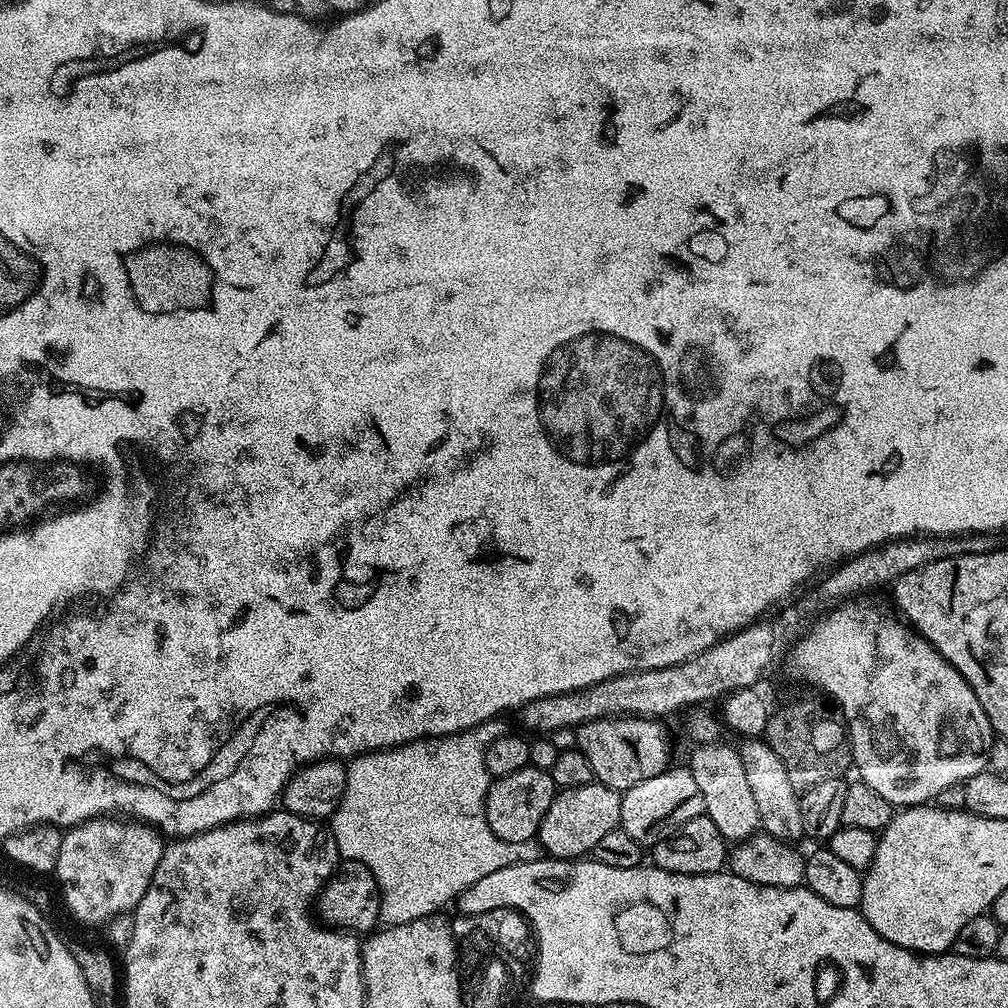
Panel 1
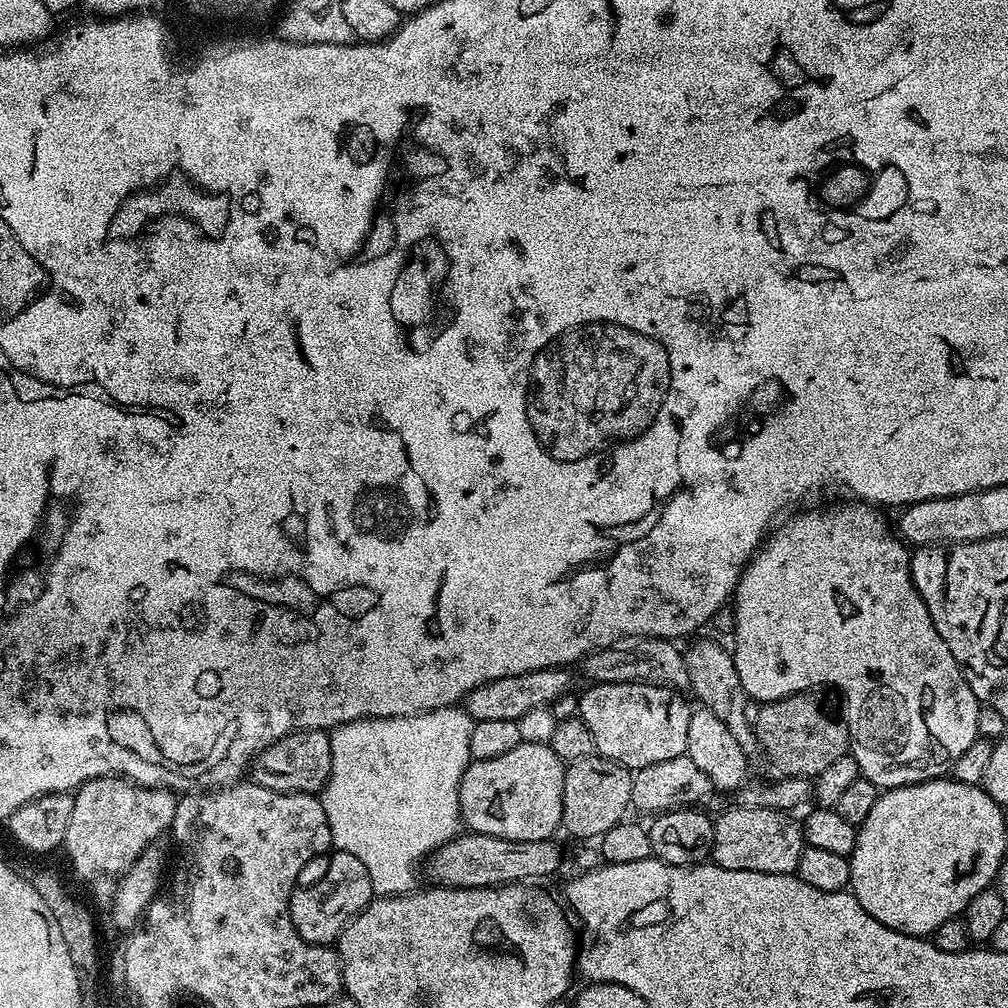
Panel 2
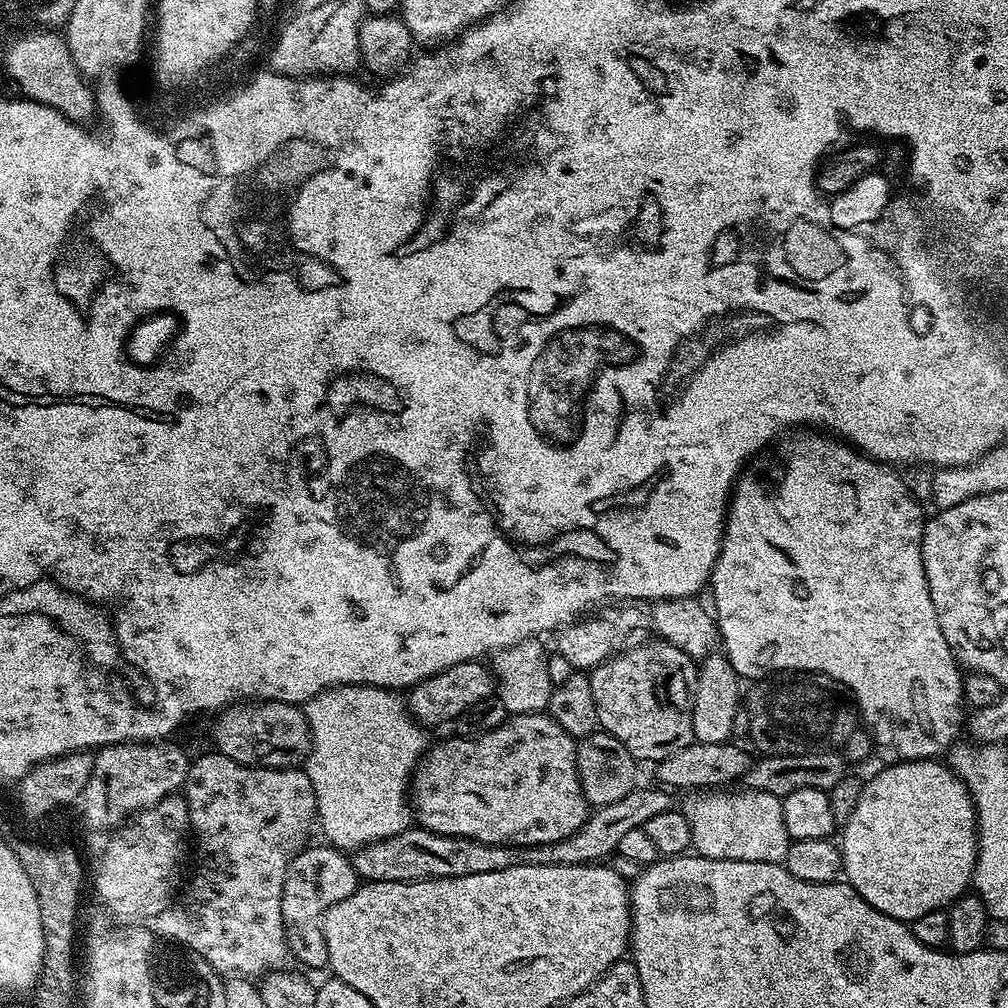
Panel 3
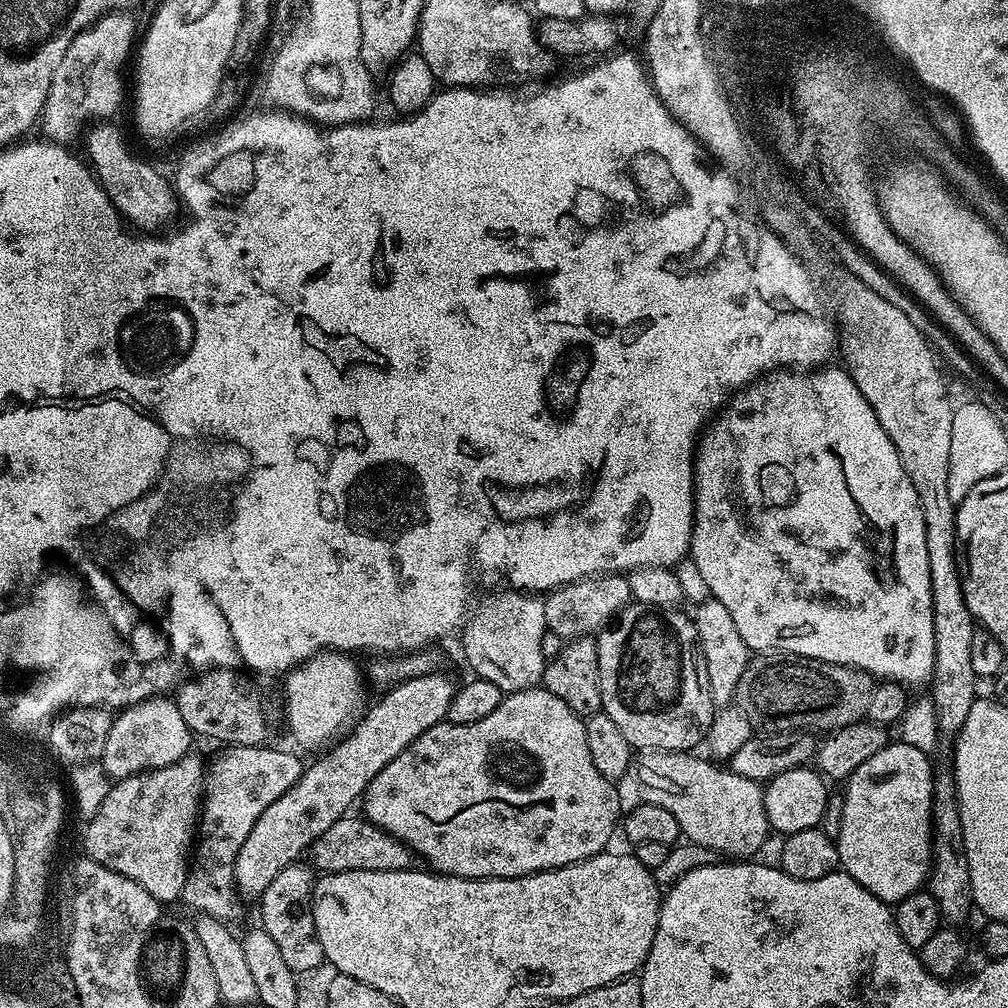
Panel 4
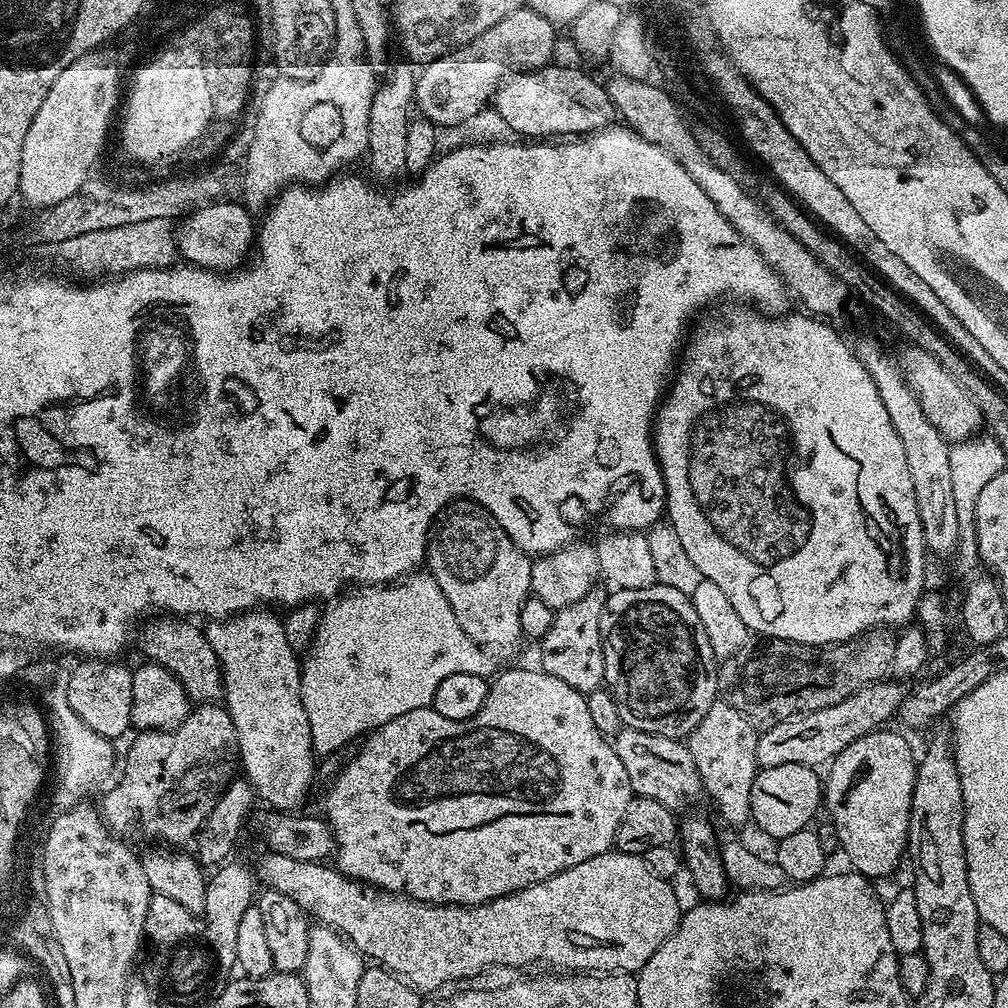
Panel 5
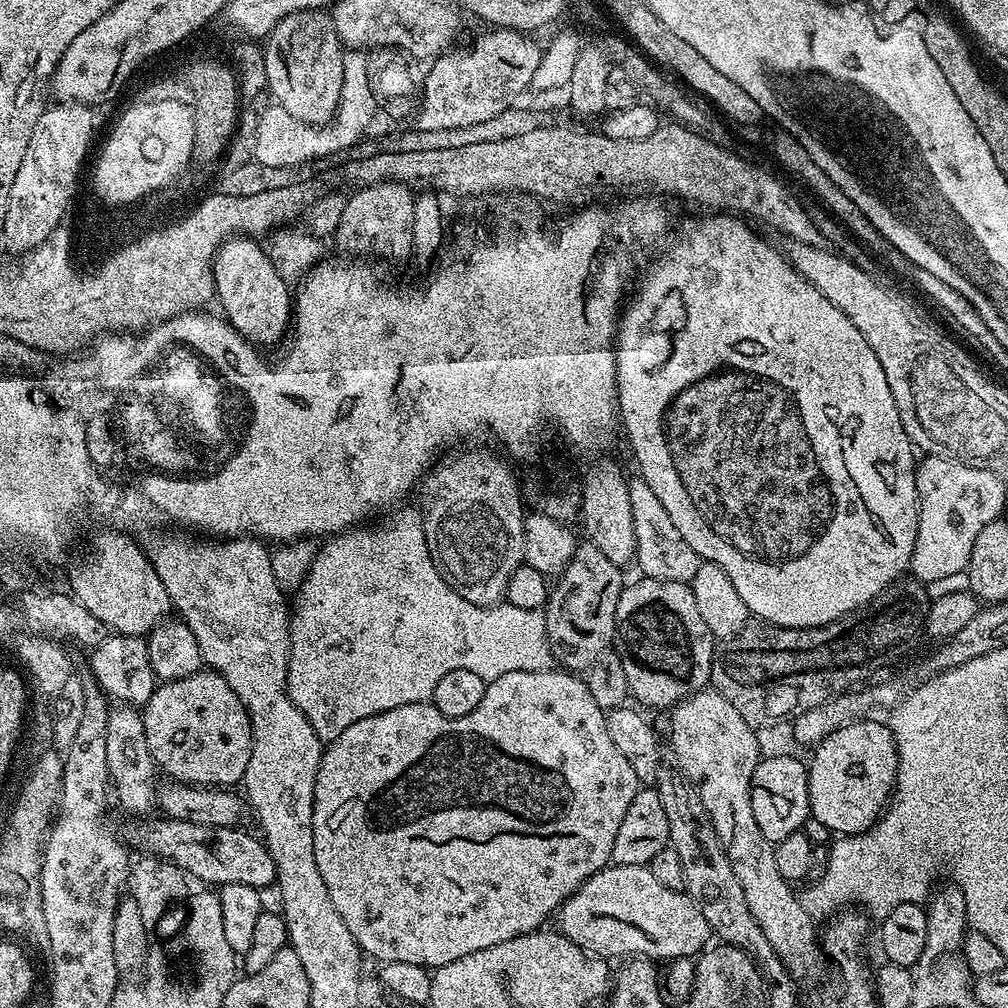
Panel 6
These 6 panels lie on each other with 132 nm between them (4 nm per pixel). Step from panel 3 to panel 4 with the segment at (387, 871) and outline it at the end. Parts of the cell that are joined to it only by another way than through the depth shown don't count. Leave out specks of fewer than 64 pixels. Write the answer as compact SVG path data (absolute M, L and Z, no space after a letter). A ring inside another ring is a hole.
M360 814L338 818L338 822L312 844L311 856L311 867L320 874L346 870L406 870L414 864L414 853L408 845Z

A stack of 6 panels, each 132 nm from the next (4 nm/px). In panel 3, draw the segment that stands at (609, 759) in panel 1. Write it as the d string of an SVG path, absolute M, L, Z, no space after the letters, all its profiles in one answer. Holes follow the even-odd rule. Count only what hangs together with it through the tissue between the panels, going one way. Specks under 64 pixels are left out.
M652 638L649 644L637 643L597 665L591 669L590 679L594 690L594 706L598 706L599 727L613 735L618 742L622 742L626 750L640 762L659 762L690 746L694 742L692 706L697 671L698 664L693 657L678 650L678 646L659 638Z

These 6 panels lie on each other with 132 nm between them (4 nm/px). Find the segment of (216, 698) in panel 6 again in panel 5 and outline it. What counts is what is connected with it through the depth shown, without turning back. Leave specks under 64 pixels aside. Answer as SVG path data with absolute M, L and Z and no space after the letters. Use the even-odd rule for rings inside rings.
M204 702L193 707L188 716L173 728L163 730L140 730L135 733L128 757L123 757L124 777L104 796L102 815L105 824L116 834L125 834L137 824L152 842L163 842L168 846L184 846L199 833L204 820L221 792L232 783L238 772L238 734L228 709L216 702Z

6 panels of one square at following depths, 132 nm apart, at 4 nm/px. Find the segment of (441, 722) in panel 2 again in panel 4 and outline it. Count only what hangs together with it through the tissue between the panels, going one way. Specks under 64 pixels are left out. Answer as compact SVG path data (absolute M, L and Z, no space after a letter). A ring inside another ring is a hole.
M335 650L317 652L283 677L284 714L293 738L302 747L327 749L333 742L339 741L365 711L365 673L363 676L348 660L351 659L345 653Z

